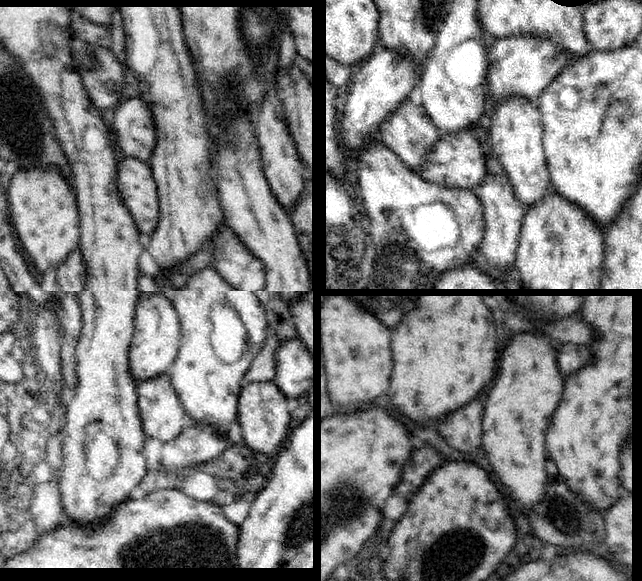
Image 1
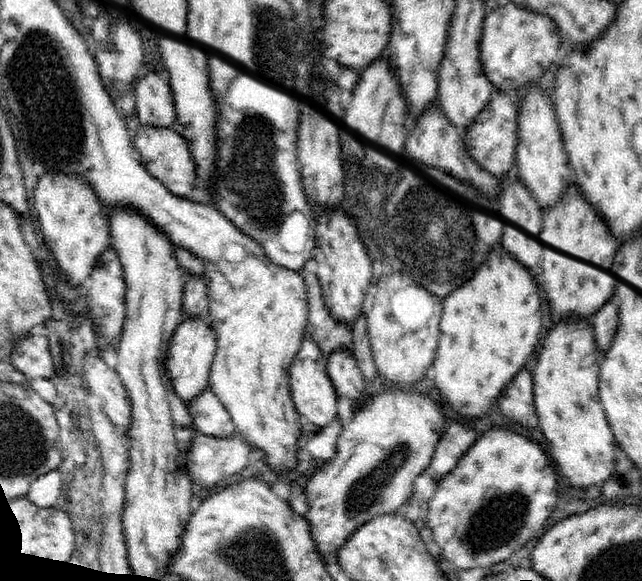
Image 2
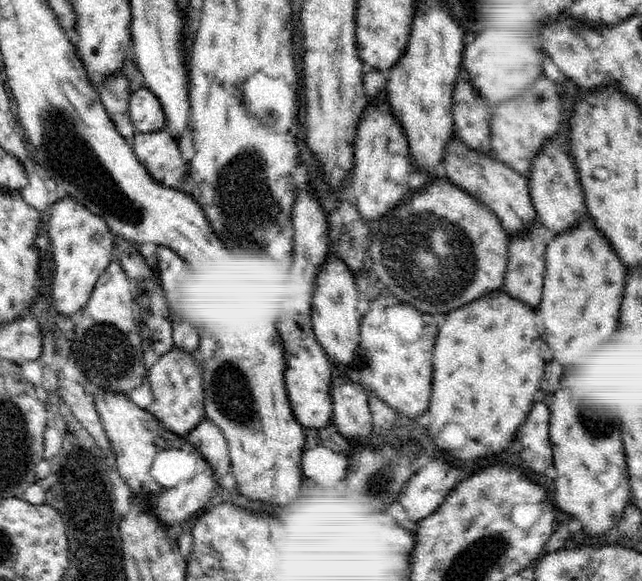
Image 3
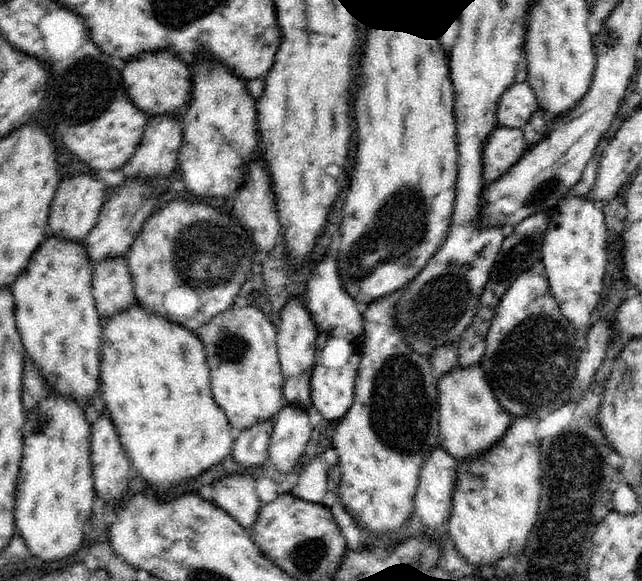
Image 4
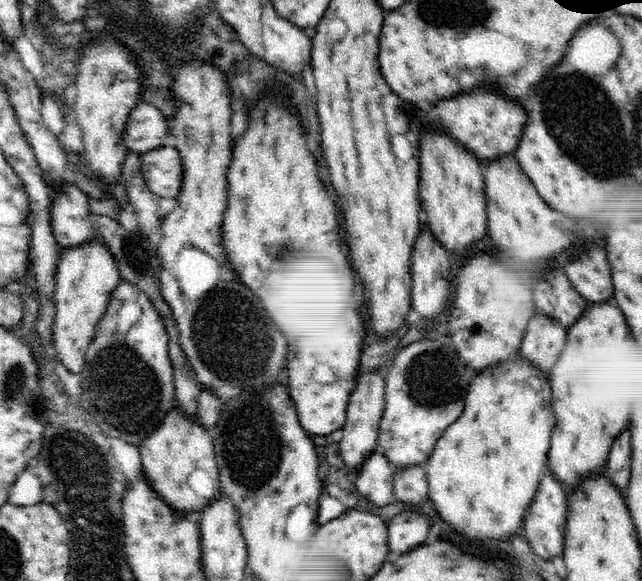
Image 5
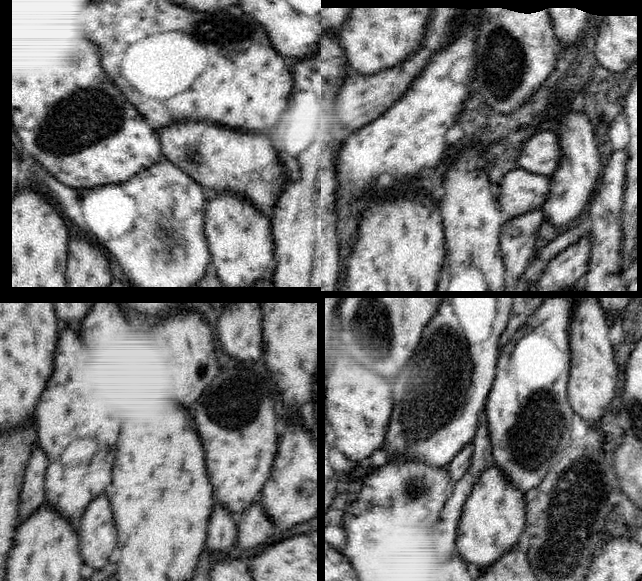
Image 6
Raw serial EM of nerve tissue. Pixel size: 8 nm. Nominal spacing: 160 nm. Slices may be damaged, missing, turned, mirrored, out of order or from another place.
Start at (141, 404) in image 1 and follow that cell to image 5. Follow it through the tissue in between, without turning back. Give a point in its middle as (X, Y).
(225, 556)

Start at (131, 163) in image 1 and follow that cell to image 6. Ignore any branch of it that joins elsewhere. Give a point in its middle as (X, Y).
(521, 192)

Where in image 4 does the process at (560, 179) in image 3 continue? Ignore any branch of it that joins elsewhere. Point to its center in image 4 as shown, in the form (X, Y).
(75, 204)

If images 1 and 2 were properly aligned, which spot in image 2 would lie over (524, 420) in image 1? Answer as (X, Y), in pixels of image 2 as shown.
(574, 368)

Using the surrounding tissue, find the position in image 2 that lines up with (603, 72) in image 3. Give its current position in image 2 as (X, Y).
(604, 62)

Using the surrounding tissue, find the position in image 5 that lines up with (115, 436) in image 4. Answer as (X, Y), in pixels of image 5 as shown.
(539, 466)

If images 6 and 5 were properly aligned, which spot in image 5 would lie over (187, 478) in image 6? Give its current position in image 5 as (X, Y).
(455, 465)

